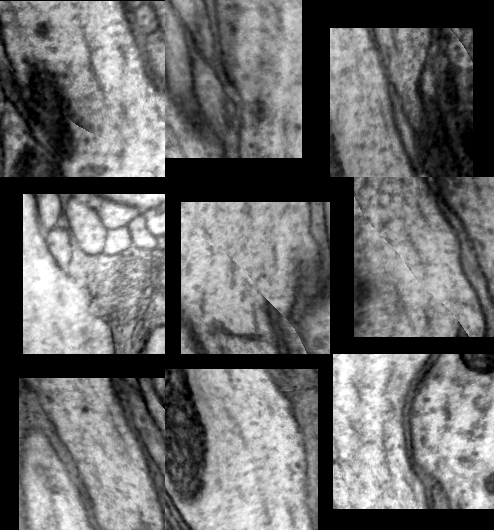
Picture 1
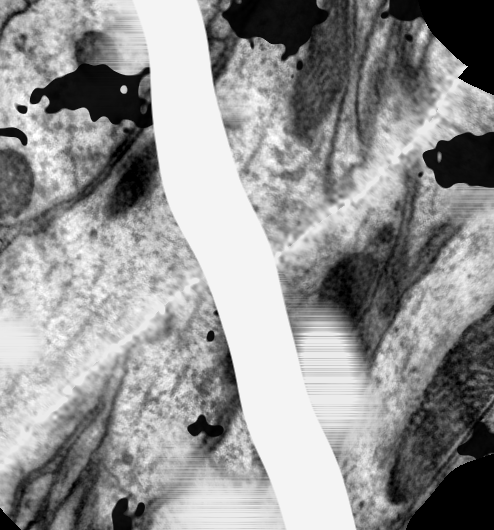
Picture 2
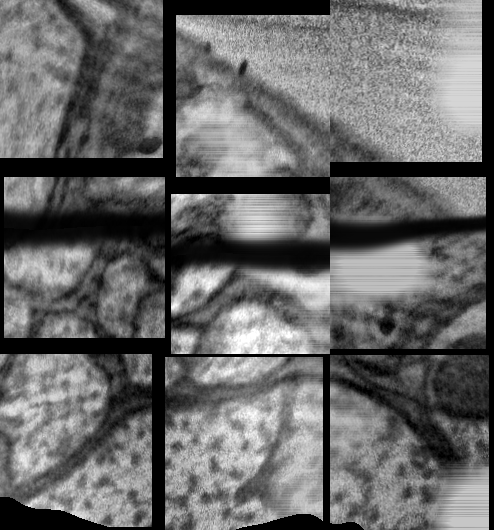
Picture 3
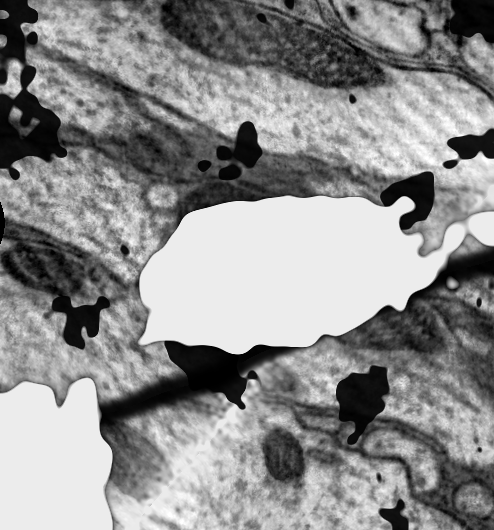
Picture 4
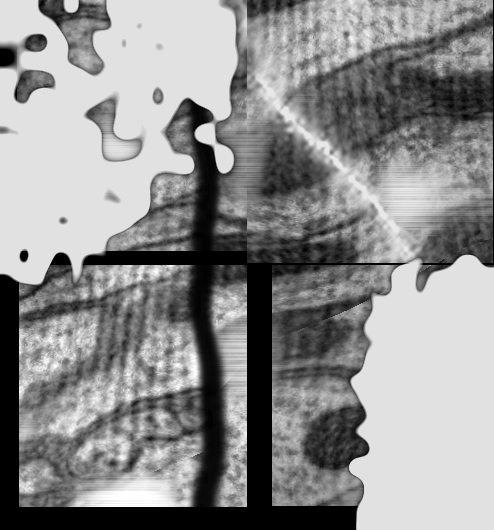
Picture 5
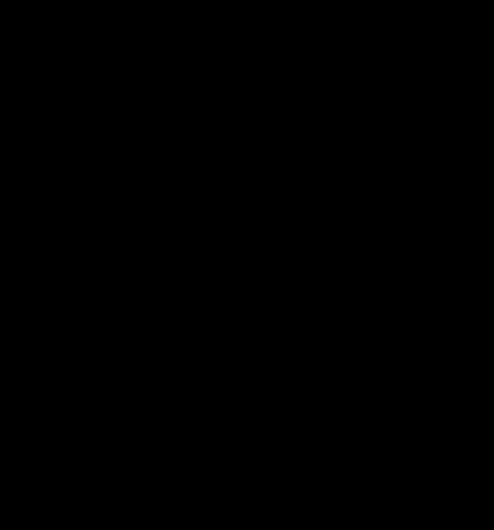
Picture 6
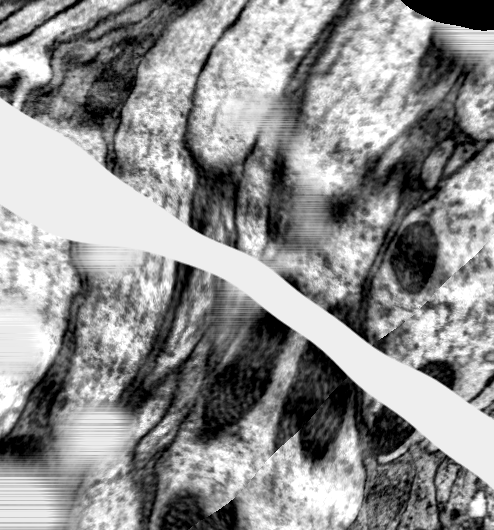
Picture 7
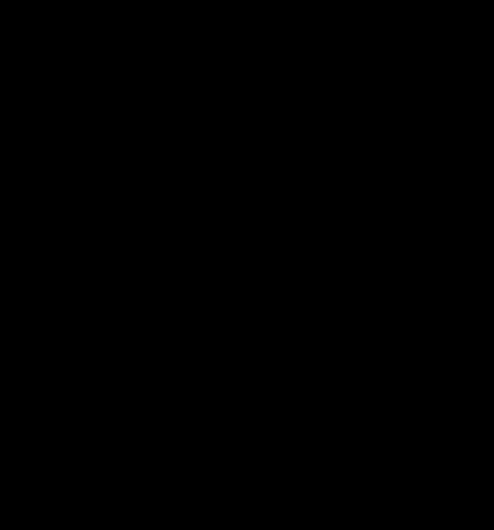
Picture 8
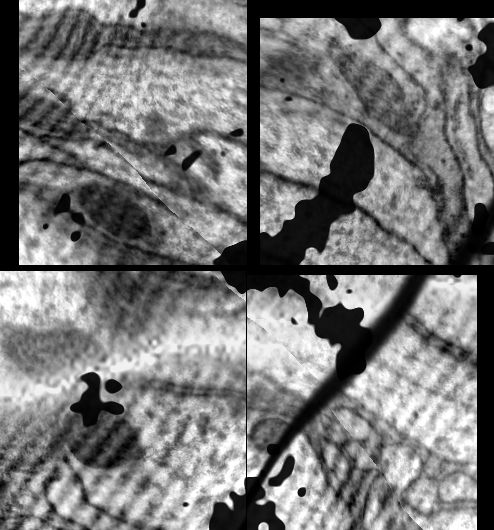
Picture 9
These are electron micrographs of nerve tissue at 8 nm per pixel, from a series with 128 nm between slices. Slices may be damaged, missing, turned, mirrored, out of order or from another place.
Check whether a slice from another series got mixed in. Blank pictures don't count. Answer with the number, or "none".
3

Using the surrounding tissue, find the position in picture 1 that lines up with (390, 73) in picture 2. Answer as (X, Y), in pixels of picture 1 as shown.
(137, 493)

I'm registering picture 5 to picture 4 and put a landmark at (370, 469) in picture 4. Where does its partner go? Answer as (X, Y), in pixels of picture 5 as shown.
(169, 449)

